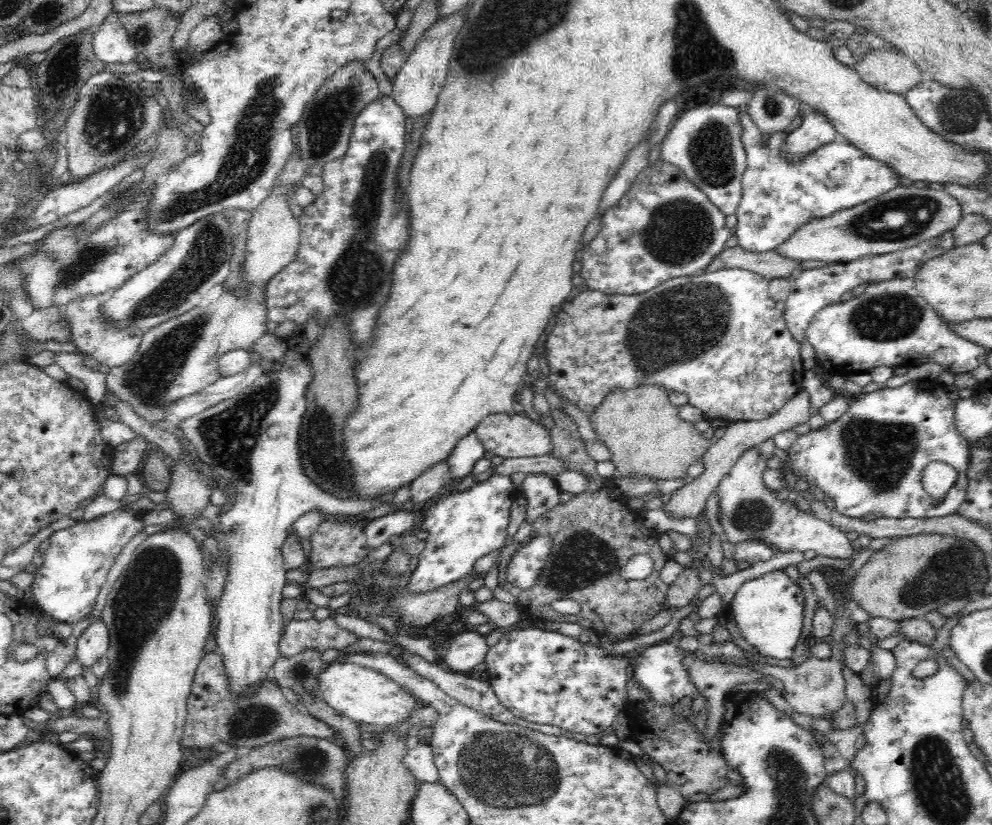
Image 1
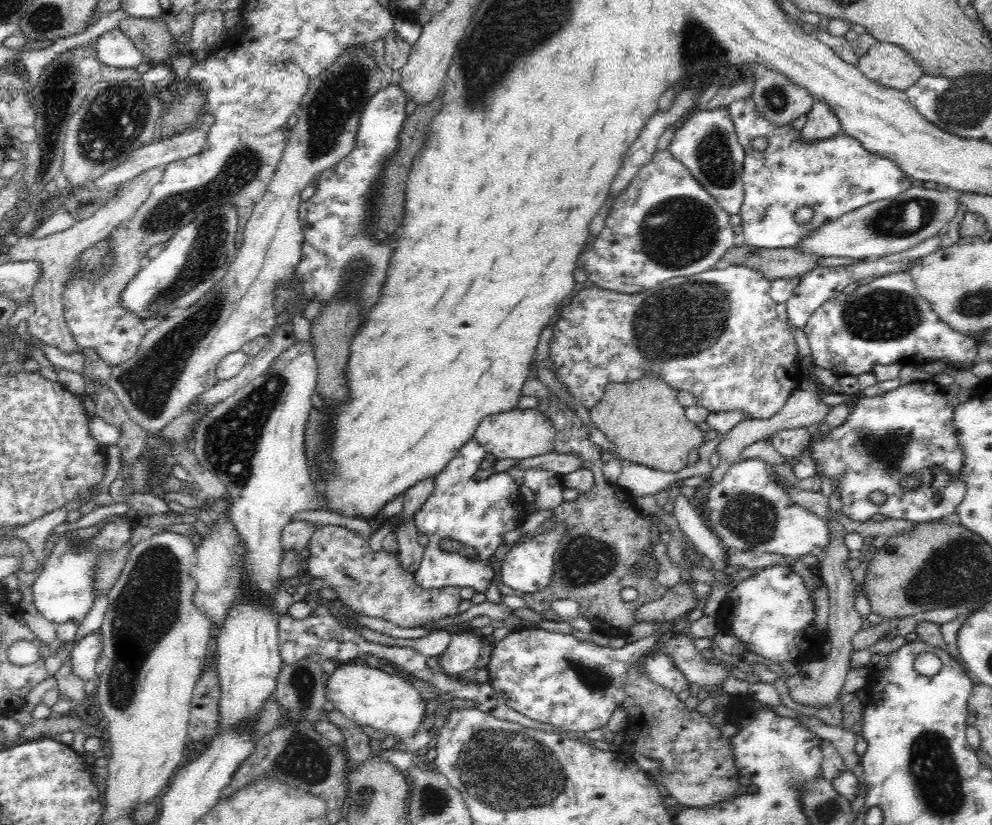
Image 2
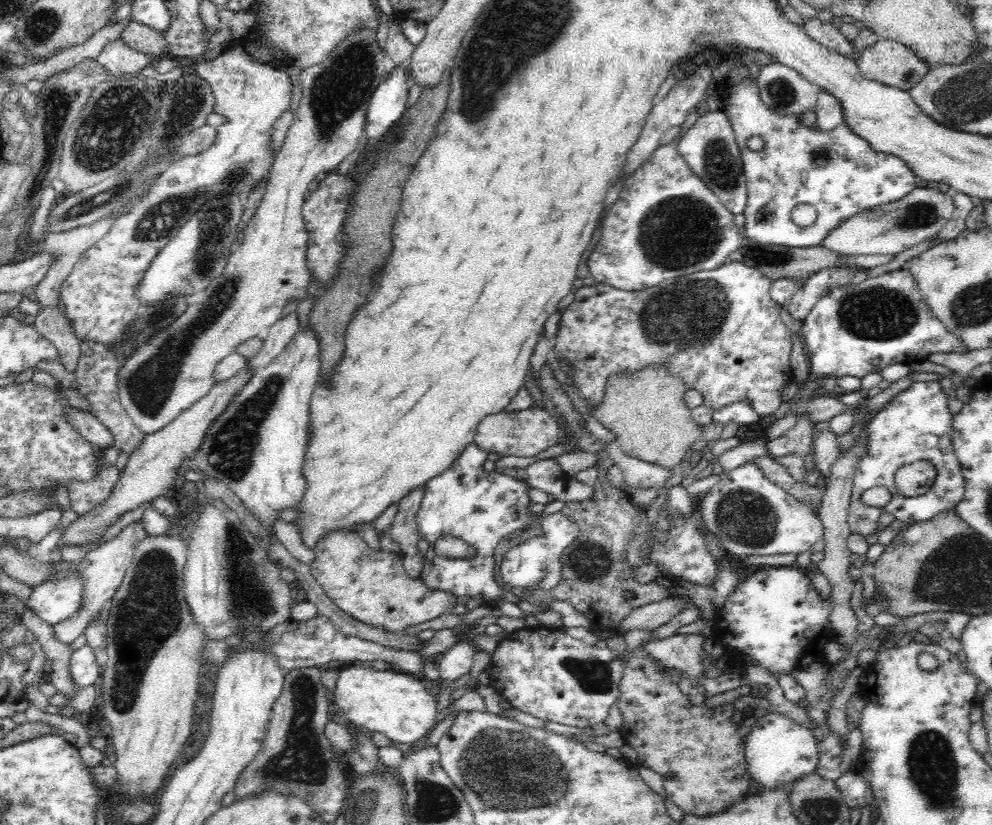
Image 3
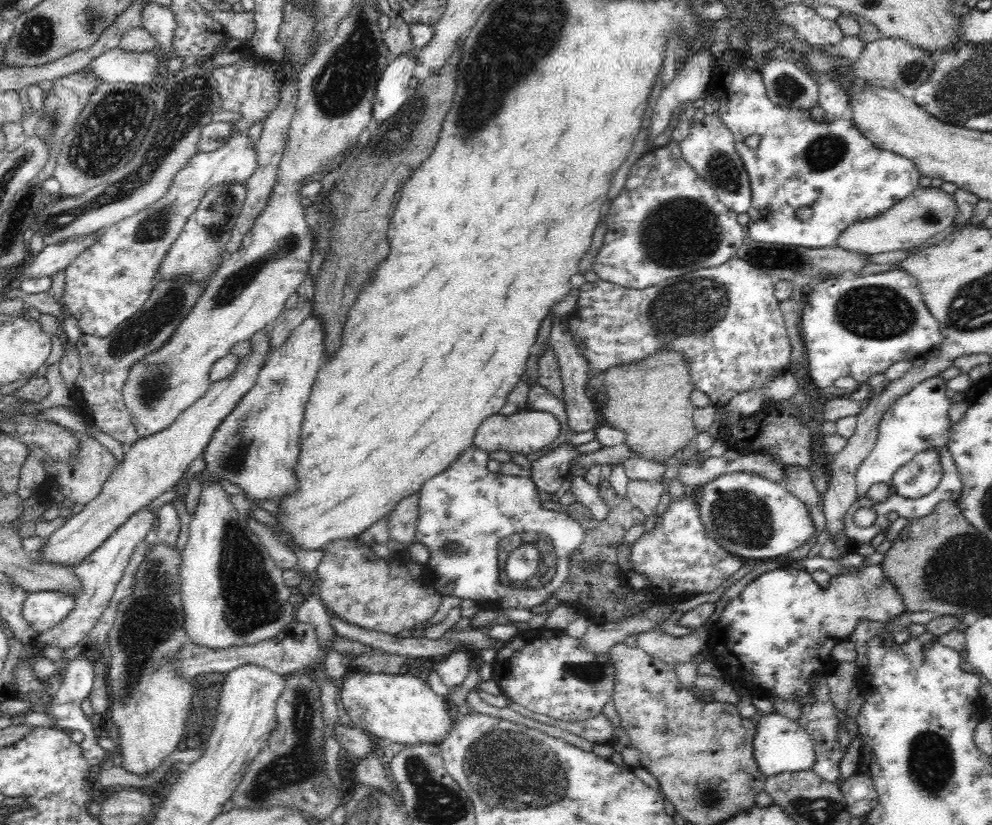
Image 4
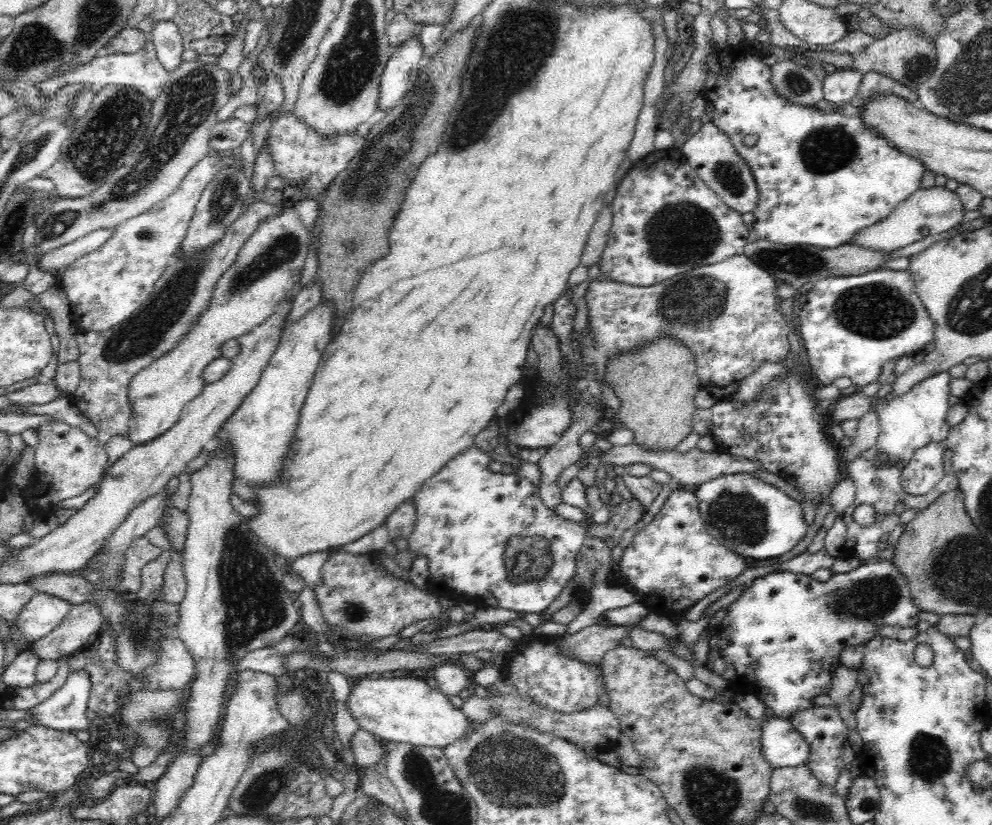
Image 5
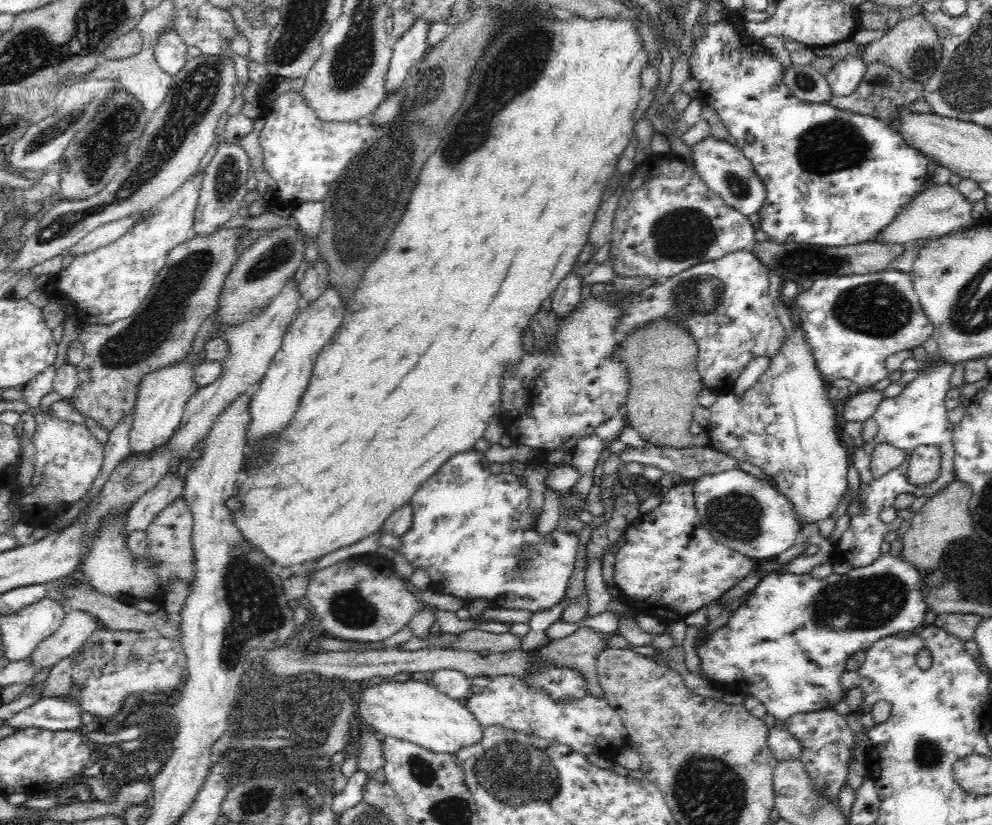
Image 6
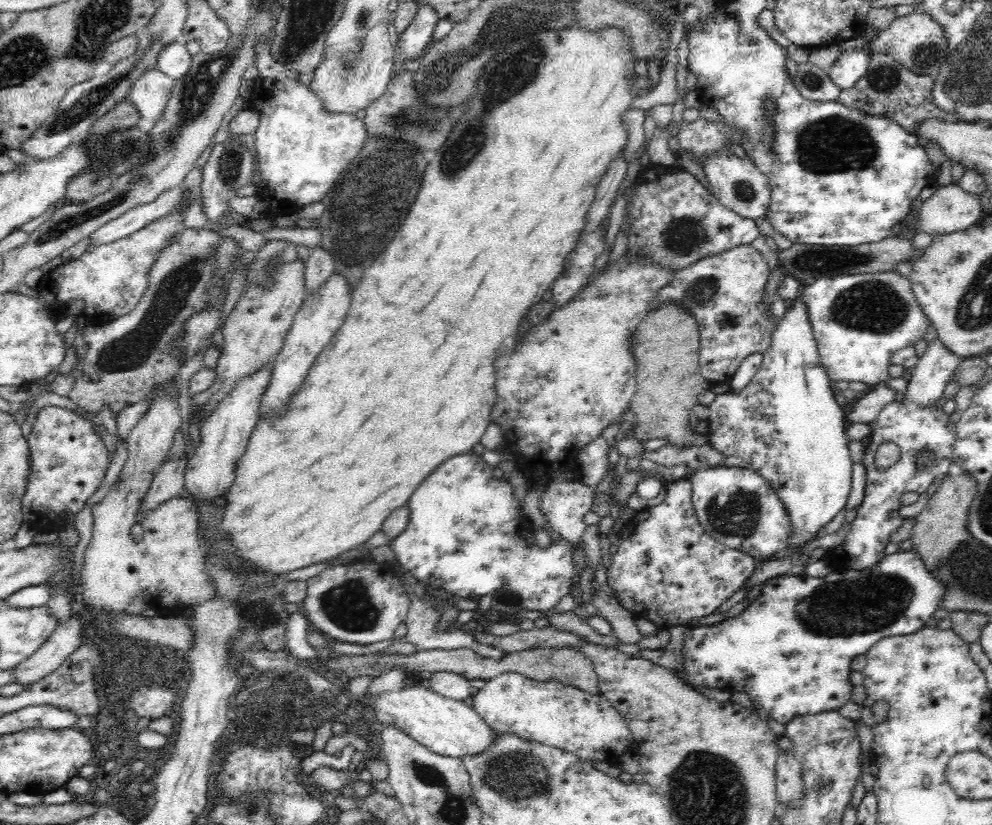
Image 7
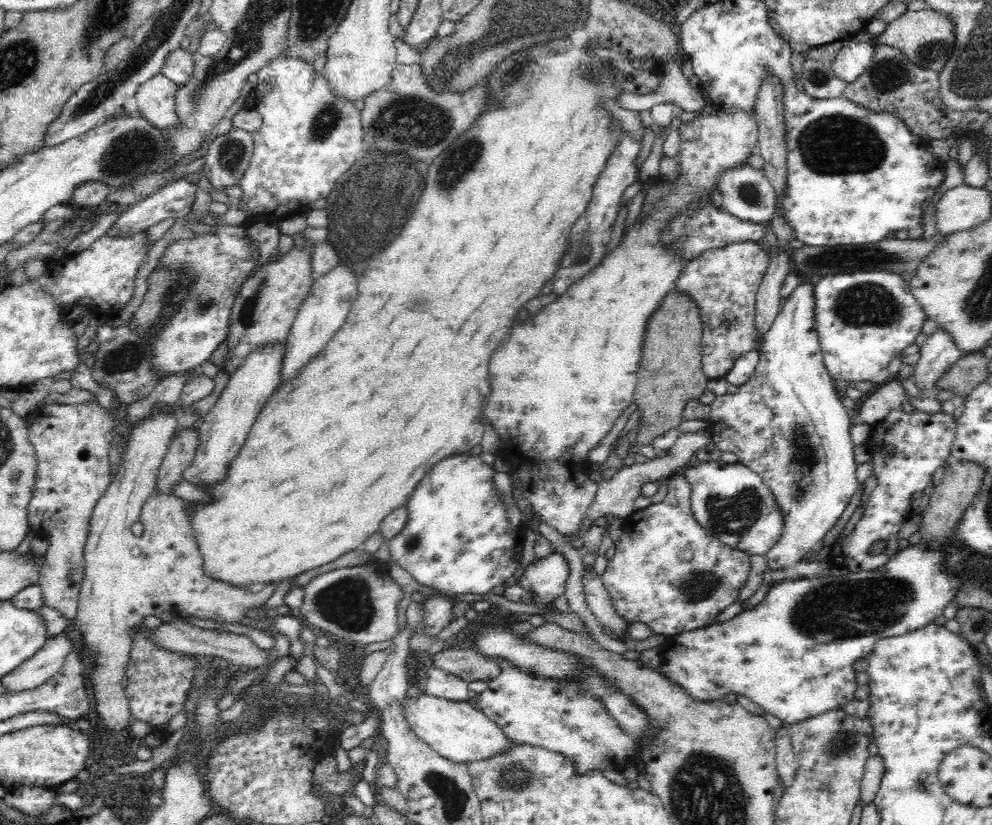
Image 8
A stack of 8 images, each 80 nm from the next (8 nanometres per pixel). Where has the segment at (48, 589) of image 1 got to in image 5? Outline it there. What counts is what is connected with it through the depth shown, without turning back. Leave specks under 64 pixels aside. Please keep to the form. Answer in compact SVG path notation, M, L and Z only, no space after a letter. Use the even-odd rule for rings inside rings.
M34 593L31 599L22 607L21 613L16 619L15 627L11 627L12 641L20 648L20 652L26 651L31 645L48 632L52 632L72 604L57 596L48 593ZM26 639L26 647L19 641Z

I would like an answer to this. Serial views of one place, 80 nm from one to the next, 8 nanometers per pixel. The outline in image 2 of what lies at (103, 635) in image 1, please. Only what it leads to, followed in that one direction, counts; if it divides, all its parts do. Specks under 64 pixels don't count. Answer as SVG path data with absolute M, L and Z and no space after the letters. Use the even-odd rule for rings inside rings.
M101 629L92 630L82 640L78 641L72 650L70 659L73 673L82 680L96 678L95 664L103 656L104 636Z

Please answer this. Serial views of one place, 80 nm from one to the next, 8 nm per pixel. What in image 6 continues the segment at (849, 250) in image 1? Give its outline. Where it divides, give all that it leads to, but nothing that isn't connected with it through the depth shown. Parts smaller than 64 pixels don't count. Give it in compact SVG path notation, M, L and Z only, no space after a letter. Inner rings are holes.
M948 183L943 185L935 184L922 192L914 195L902 208L900 212L892 218L888 226L884 226L872 242L880 245L905 245L915 243L920 238L932 238L932 236L941 237L948 232L962 228L972 220L972 205L962 197L957 187L952 187Z

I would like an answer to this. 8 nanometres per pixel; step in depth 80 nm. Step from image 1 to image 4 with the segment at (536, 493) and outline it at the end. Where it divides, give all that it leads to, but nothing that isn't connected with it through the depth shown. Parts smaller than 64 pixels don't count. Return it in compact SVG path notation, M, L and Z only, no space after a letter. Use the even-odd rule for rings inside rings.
M562 444L530 461L529 477L534 481L537 490L544 490L548 494L562 493L571 477L568 470L570 460L576 456L580 456L580 453L574 451L574 445Z

